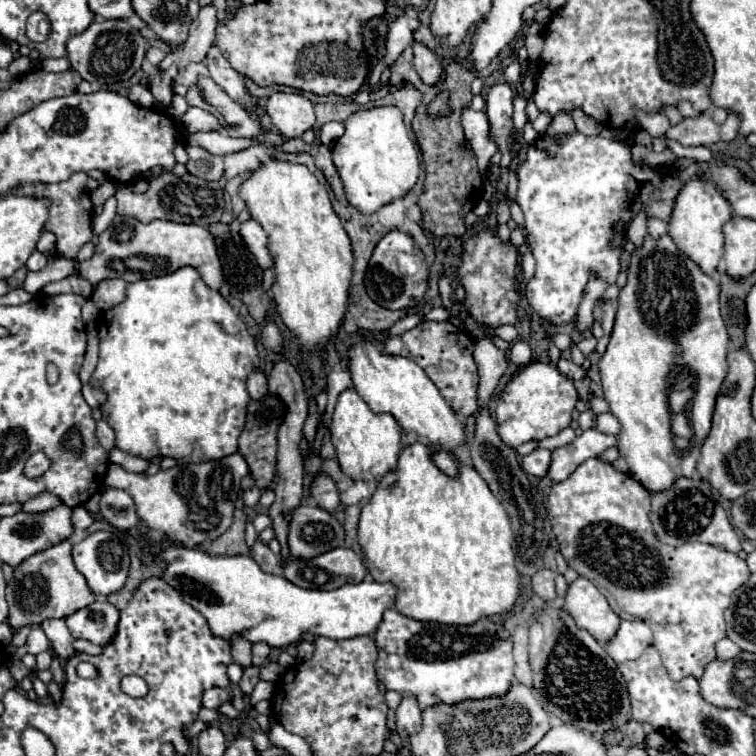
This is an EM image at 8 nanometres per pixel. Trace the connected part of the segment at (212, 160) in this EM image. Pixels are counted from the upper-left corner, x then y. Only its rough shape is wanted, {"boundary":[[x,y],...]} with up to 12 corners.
{"boundary":[[191,147],[187,171],[195,177],[217,181],[223,177],[223,157],[201,147]]}

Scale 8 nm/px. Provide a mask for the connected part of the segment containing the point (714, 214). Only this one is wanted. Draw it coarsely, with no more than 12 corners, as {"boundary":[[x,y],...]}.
{"boundary":[[693,177],[675,199],[669,235],[711,275],[731,205]]}

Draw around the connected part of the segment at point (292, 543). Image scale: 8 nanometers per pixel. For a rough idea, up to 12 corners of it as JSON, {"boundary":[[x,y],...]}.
{"boundary":[[317,505],[291,511],[289,551],[315,557],[345,539],[343,525]]}

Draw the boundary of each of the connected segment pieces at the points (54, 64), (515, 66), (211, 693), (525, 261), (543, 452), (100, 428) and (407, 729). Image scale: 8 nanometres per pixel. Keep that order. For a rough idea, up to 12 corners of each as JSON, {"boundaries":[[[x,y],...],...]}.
{"boundaries":[[[45,59],[45,71],[69,71],[67,59]],[[511,63],[505,69],[505,83],[519,83],[523,67]],[[211,687],[203,693],[203,707],[217,709],[231,695],[227,689]],[[529,250],[521,258],[523,279],[535,275],[535,260]],[[535,449],[521,459],[521,467],[535,477],[547,473],[551,453]],[[97,423],[101,447],[109,453],[115,449],[115,431],[105,423]],[[403,697],[397,709],[397,733],[409,737],[421,727],[415,697]]]}

